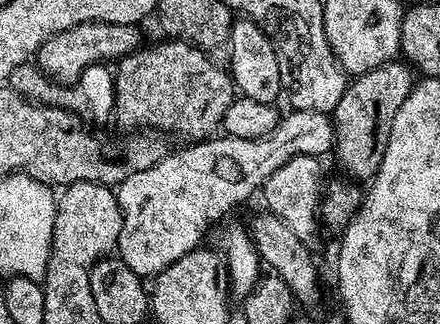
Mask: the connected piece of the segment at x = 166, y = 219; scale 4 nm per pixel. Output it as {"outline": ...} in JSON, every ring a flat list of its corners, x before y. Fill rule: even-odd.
{"outline":[[290,109,289,115,278,121,276,128,264,138,231,138,228,136,210,136,204,140,185,144,182,150,174,149,159,164,127,176,116,187,117,203,121,209,121,231,117,241,116,257,131,268,131,272,142,276,156,276,163,273,175,260,187,256,202,245,201,237,209,230,216,218,221,218,232,206,245,202,253,193,264,187,265,181,287,160,302,154,320,159,334,149,333,120,330,115,314,110]]}

